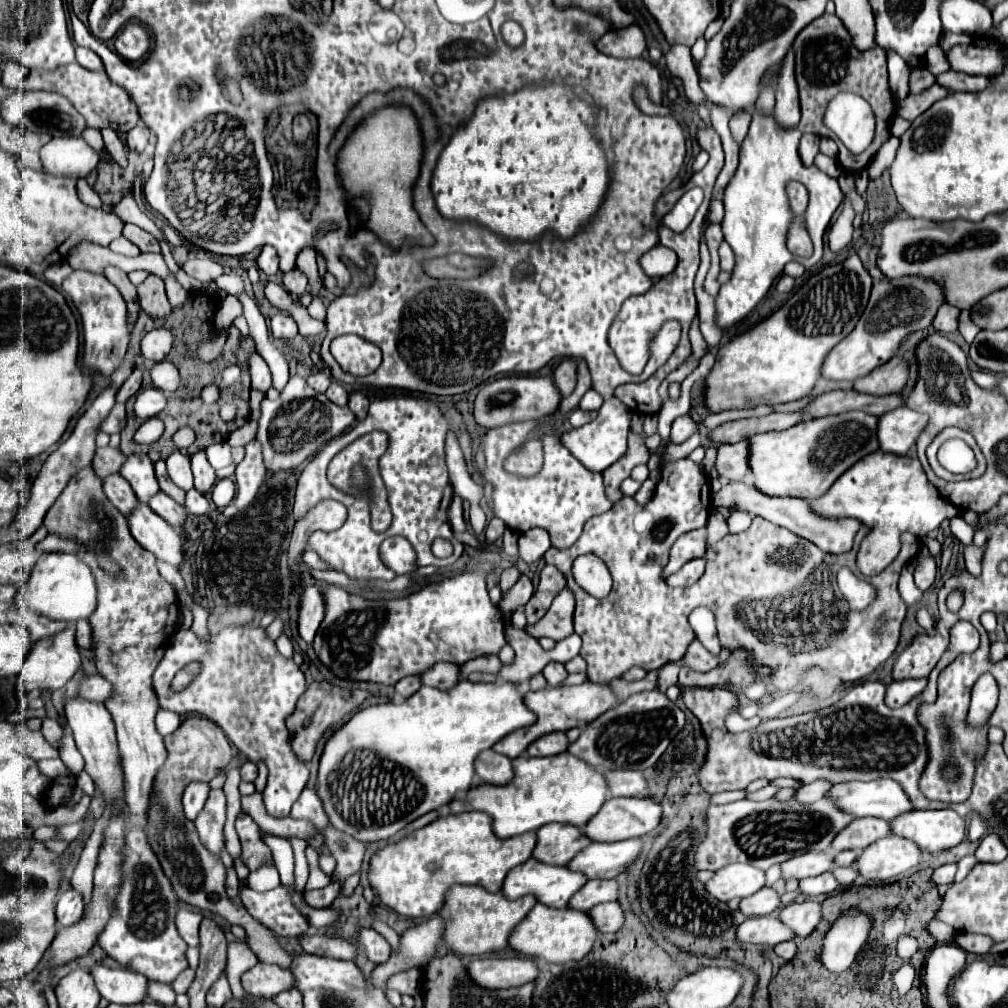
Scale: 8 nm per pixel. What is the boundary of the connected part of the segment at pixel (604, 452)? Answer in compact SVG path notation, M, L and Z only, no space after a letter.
M611 397L599 409L597 419L593 419L591 423L583 425L579 429L571 429L571 431L563 433L559 439L573 453L573 457L579 459L581 465L585 465L585 469L603 471L609 465L613 465L619 457L623 457L623 453L627 451L629 425L631 425L631 411L617 397Z

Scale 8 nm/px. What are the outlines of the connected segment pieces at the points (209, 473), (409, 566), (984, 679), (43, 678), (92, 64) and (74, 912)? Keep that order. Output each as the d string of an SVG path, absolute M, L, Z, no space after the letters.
M203 451L199 453L193 453L191 455L191 463L193 463L193 477L195 477L195 489L201 493L201 495L207 495L215 481L217 481L217 475L213 471L213 467L209 465L207 457Z
M389 537L383 541L381 559L395 575L409 575L419 569L415 549L405 537Z
M983 673L975 685L973 685L973 695L971 695L971 707L967 721L971 725L981 725L987 721L991 711L997 705L997 681L993 679L991 673Z
M71 625L63 633L59 633L55 637L41 639L33 645L29 657L25 659L23 671L17 679L17 697L23 697L23 693L27 693L27 691L55 691L55 689L61 689L77 673L79 665L81 665L81 655L79 655L79 647L75 645L75 627Z
M77 47L77 63L89 71L101 71L103 69L103 61L99 61L99 57L85 47Z
M69 887L67 891L59 893L57 901L57 921L59 925L73 925L83 915L83 895Z

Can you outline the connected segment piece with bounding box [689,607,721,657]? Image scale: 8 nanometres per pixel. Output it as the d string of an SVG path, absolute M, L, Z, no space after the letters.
M697 607L697 609L689 615L689 623L691 623L691 627L693 627L697 639L705 645L705 649L707 649L709 653L713 653L715 657L719 657L721 645L719 645L719 639L717 639L713 613L709 613L707 607Z

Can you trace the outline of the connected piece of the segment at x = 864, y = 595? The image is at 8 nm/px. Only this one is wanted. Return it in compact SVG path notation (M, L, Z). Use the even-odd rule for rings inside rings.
M839 569L837 573L839 590L849 601L851 609L865 609L875 599L875 587L857 579L849 569Z

